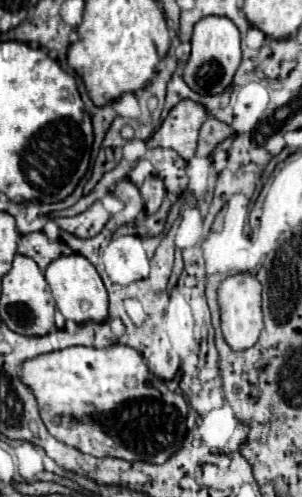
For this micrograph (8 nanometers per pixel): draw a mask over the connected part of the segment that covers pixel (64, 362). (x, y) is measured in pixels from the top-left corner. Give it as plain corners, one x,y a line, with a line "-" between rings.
114,344
108,348
72,346
56,352
48,352
24,362
22,380
28,384
38,400
40,416
54,438
78,448
84,454
102,458
122,458
128,462
142,460
150,464
164,464
176,454
188,434
186,416
188,404
184,396
172,392
164,380
160,380
148,366
142,354
130,346

